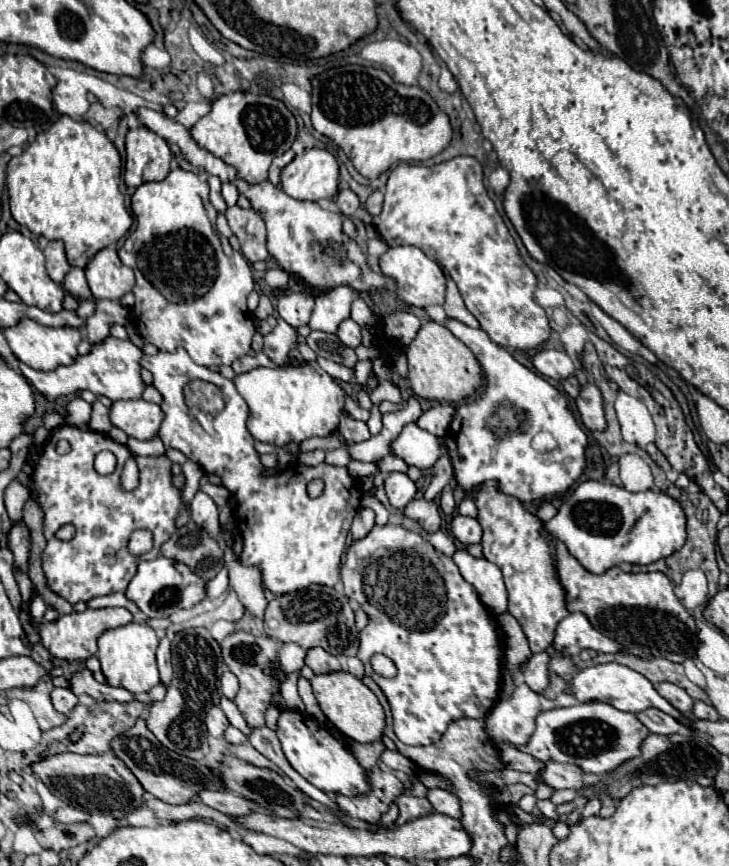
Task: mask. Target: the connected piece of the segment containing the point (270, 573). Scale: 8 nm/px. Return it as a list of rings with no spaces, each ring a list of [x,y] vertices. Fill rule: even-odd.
[[[182,348],[172,354],[158,352],[154,356],[142,356],[140,364],[152,372],[154,386],[164,396],[162,410],[166,418],[160,428],[160,438],[166,448],[176,448],[186,458],[200,464],[208,474],[218,474],[224,486],[230,490],[234,498],[236,526],[244,538],[244,550],[240,556],[242,564],[258,566],[262,570],[264,586],[276,596],[306,588],[310,584],[334,586],[340,580],[340,562],[346,548],[346,536],[362,498],[362,490],[348,470],[328,464],[314,468],[294,464],[276,476],[262,476],[260,456],[254,450],[254,438],[246,428],[250,410],[244,398],[236,392],[234,382],[226,380],[218,372],[208,370],[206,366],[198,366]],[[190,380],[212,382],[228,398],[228,440],[218,438],[218,434],[206,434],[202,426],[190,416],[182,394]],[[314,478],[320,478],[326,484],[324,494],[316,500],[308,498],[306,494],[306,484]]]

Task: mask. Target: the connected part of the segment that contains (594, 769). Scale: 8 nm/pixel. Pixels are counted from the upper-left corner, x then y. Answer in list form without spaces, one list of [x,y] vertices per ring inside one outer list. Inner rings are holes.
[[[586,702],[574,708],[540,712],[536,718],[536,732],[520,750],[536,756],[542,762],[570,762],[582,766],[586,774],[604,774],[616,770],[622,766],[622,762],[636,758],[648,734],[650,732],[646,726],[642,726],[642,722],[638,722],[634,712],[614,710],[614,706],[606,702]]]

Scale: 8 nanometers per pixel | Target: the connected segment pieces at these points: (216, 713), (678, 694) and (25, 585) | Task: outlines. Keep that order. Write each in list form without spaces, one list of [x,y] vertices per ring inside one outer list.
[[[212,706],[204,718],[208,734],[212,734],[214,738],[224,738],[224,730],[230,726],[228,718],[224,716],[224,712],[218,706]]]
[[[660,682],[656,686],[656,690],[660,692],[660,696],[664,696],[672,706],[676,706],[680,712],[684,714],[690,714],[692,712],[692,704],[694,700],[688,696],[686,690],[682,690],[680,686],[676,684],[670,684],[670,682]]]
[[[14,568],[14,576],[16,576],[16,582],[20,586],[20,594],[22,594],[22,608],[28,610],[28,602],[30,602],[30,596],[32,596],[32,582],[28,578],[28,574],[24,570],[18,570]]]

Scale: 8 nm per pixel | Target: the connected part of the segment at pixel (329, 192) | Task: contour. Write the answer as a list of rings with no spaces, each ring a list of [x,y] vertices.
[[[310,148],[282,170],[282,188],[296,200],[322,200],[338,194],[340,168],[324,148]]]

